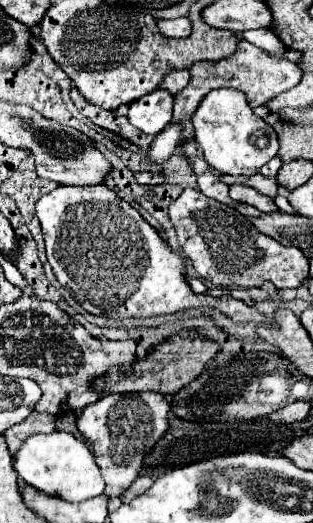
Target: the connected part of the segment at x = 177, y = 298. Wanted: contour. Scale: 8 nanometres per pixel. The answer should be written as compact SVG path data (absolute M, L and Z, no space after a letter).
M59 185L43 195L37 205L47 259L57 281L89 313L113 319L155 317L181 309L211 308L229 313L237 323L265 323L265 317L231 295L220 298L195 294L185 283L183 259L147 225L137 209L113 193L107 185L73 187Z

